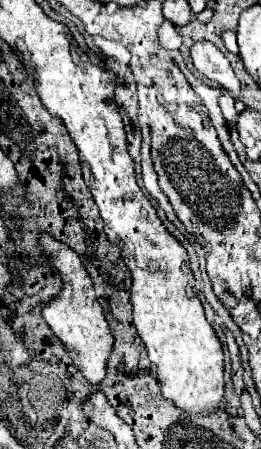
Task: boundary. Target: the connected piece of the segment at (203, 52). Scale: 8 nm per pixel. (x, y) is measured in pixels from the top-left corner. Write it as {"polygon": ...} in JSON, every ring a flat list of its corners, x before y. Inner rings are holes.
{"polygon":[[208,40,196,42,196,44,190,48,190,54,192,54,194,68,196,68,202,76,218,82,226,92,238,96,238,92,240,92,240,82,238,82,236,74,232,72,232,66,230,66,228,58,226,58,212,42,208,42]]}

